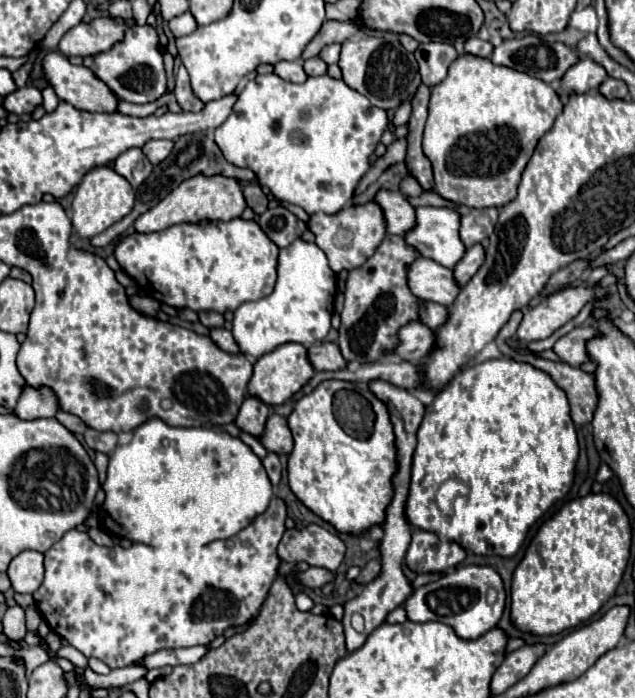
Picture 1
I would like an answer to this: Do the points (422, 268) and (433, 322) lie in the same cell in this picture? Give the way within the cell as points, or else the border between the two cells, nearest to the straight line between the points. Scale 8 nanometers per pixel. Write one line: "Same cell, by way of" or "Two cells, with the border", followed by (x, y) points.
Two cells, with the border (420, 302), (432, 301), (447, 306)

